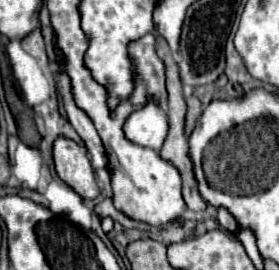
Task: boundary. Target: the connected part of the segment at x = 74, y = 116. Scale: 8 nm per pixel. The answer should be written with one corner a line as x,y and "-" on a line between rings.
60,71
60,85
62,85
66,111
68,111
68,121
76,129
76,133
82,137
88,153
92,155
92,167
96,171
102,171
106,167
106,153
104,153
102,141
100,141
90,117
74,103
72,89
70,89
70,77
66,77
66,71

